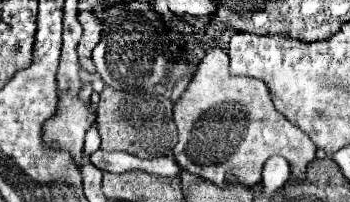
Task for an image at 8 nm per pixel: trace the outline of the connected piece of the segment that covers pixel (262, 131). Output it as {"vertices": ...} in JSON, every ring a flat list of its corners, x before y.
{"vertices":[[213,47,207,49,205,57,199,63,199,69,195,77,191,79,189,87,183,91,179,101,173,107,173,119,179,131,179,143,173,149,175,161,181,165,181,169,199,175,207,181,213,181,215,185,225,185,227,175,233,175,243,185,255,185,261,181,261,169,263,163,271,155,285,155,285,159,291,163,291,175,303,177,307,163,315,159,315,143,291,121,287,121,275,107,269,97,269,89,261,79,253,77,235,77,229,73,229,57,223,49]]}

